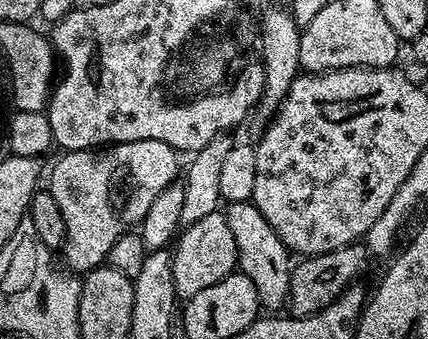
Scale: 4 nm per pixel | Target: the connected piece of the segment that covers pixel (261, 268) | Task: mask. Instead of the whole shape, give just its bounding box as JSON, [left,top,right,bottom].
[224,201,291,309]

